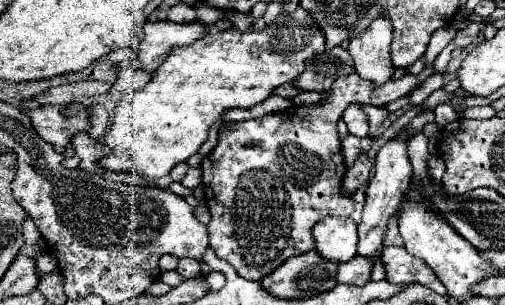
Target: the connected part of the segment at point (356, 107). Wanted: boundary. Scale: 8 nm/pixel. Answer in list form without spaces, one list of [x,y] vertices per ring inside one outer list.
[[[350,104],[350,106],[344,110],[342,120],[346,122],[350,134],[354,134],[354,136],[358,136],[358,138],[368,136],[370,124],[368,124],[368,116],[362,112],[362,106],[360,106],[360,104]]]

